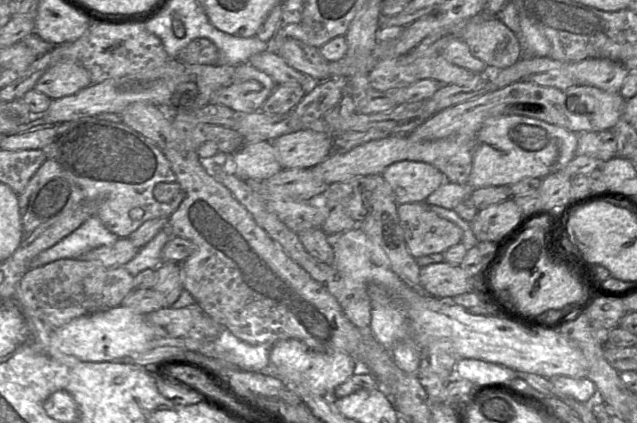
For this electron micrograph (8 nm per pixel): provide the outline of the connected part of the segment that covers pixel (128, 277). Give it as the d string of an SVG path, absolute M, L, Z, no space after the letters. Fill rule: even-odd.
M65 258L28 271L17 287L16 300L26 314L41 318L52 328L61 327L72 319L102 312L121 304L135 289L135 277L124 266L107 267L98 261Z

